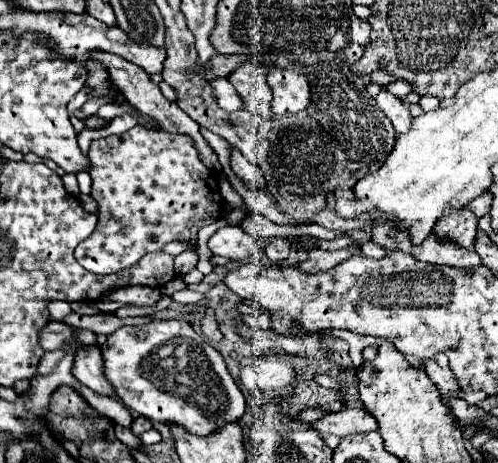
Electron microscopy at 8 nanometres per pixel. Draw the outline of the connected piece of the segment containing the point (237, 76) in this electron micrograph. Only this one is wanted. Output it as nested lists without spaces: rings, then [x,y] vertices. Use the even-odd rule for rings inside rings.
[[[245,64],[229,76],[229,82],[235,86],[239,96],[243,98],[243,108],[251,112],[253,118],[269,120],[271,118],[271,92],[267,84],[265,68]]]

